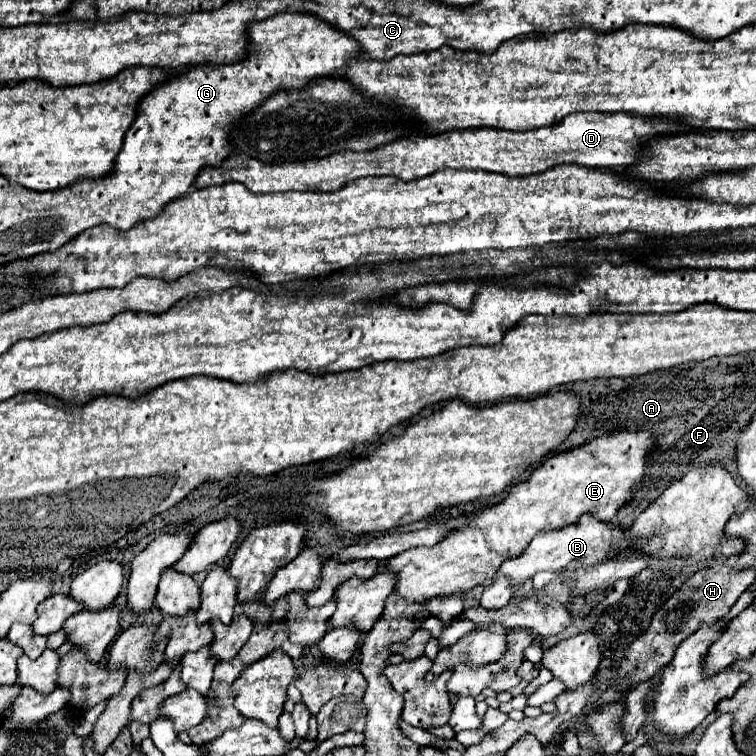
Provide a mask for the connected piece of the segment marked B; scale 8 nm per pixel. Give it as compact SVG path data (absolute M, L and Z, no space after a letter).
M584 514L572 526L536 534L534 540L524 548L524 552L520 556L508 558L508 562L502 562L496 576L508 578L510 586L520 586L520 584L524 584L524 580L532 578L536 572L542 572L542 570L590 568L594 564L600 564L604 558L608 558L614 552L614 544L616 544L616 526L602 522L602 520L594 518L592 514Z

